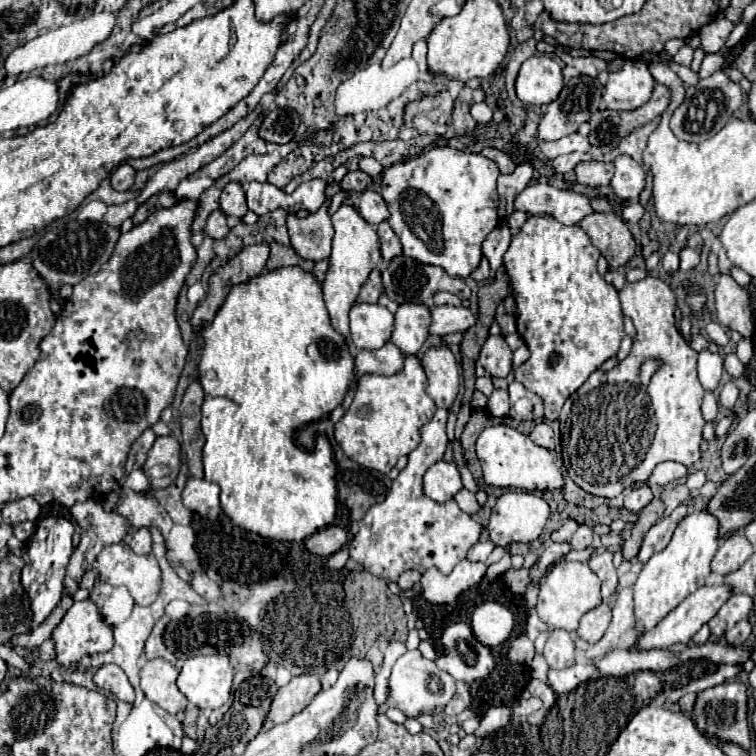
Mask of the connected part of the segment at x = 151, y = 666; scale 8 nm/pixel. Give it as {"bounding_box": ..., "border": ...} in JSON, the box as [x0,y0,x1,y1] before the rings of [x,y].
{"bounding_box":[141,658,187,714],"border":[[[165,658],[145,660],[141,668],[141,690],[169,714],[177,714],[187,706],[185,694],[177,688],[177,676],[179,670]]]}

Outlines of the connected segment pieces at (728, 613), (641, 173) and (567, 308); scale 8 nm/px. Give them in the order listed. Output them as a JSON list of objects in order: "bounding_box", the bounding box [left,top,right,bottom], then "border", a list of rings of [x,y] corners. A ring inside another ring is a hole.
[{"bounding_box":[709,594,753,636],"border":[[[735,594],[727,600],[727,604],[717,612],[715,618],[709,620],[709,628],[713,636],[723,636],[725,630],[733,628],[739,620],[747,618],[753,608],[753,600],[747,594]]]},{"bounding_box":[611,156,645,200],"border":[[[617,156],[615,162],[615,176],[611,180],[611,188],[619,198],[637,200],[645,190],[645,170],[629,156]]]},{"bounding_box":[505,216,625,420],"border":[[[529,216],[521,232],[511,238],[511,246],[505,252],[505,270],[511,280],[515,304],[517,304],[517,332],[525,340],[531,358],[515,370],[519,380],[529,392],[541,396],[545,404],[545,418],[557,420],[561,404],[609,358],[613,358],[625,338],[623,314],[619,294],[597,272],[599,250],[591,244],[581,226],[565,226],[551,216]]]}]

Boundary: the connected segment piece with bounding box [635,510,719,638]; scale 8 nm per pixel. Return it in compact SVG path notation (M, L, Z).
M703 512L689 514L675 530L669 546L649 558L635 582L635 636L641 638L645 632L653 630L673 608L677 608L689 594L705 586L711 574L711 560L719 546L719 524L715 516Z

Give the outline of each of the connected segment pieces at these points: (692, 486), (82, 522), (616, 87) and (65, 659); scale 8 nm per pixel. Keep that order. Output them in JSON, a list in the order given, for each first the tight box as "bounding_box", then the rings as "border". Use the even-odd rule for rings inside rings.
[{"bounding_box":[687,470,707,490],"border":[[[693,470],[689,476],[687,476],[687,488],[689,490],[697,490],[697,488],[701,488],[703,484],[707,482],[707,478],[705,478],[705,474],[701,472],[701,470]]]},{"bounding_box":[65,500,129,596],"border":[[[87,500],[87,502],[79,502],[71,508],[71,514],[75,518],[75,522],[81,526],[81,542],[79,546],[73,550],[71,554],[71,560],[69,560],[69,568],[67,568],[67,576],[65,576],[65,596],[71,596],[79,590],[79,582],[81,582],[81,576],[91,570],[91,564],[93,560],[97,558],[97,554],[105,548],[105,546],[111,546],[111,544],[117,544],[121,542],[127,534],[129,534],[129,522],[115,514],[115,512],[107,512],[103,510],[103,506],[95,500]]]},{"bounding_box":[603,60,653,110],"border":[[[625,60],[619,72],[611,72],[603,88],[603,100],[611,110],[635,110],[653,92],[653,76],[643,60]]]},{"bounding_box":[53,600,113,668],"border":[[[83,600],[83,602],[73,602],[73,606],[63,616],[63,620],[53,630],[53,640],[57,648],[57,662],[69,668],[77,664],[83,656],[91,656],[97,652],[109,652],[109,648],[113,648],[113,628],[105,622],[99,606],[93,604],[93,600]]]}]

